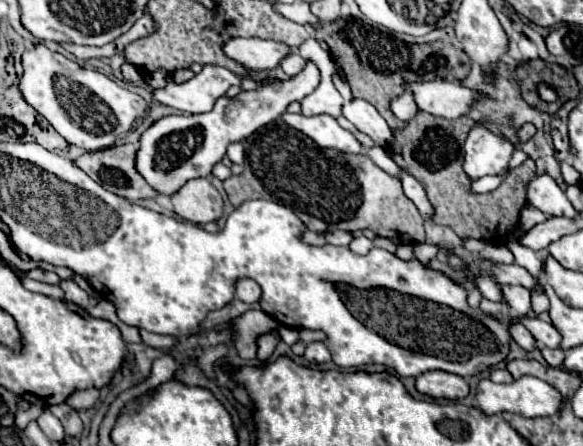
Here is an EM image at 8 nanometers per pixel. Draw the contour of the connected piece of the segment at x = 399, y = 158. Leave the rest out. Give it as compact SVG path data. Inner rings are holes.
M420 111L412 121L408 121L408 127L402 131L396 131L394 145L388 147L390 157L406 171L410 171L426 189L428 199L434 205L434 223L446 225L454 229L458 237L476 237L486 239L496 245L506 243L506 233L518 225L520 209L526 205L526 187L536 175L536 165L532 159L526 159L520 167L512 169L508 177L502 181L502 185L496 191L478 195L470 191L472 179L464 175L464 139L468 137L468 131L476 127L478 121L470 117L460 119L442 119L428 115Z

